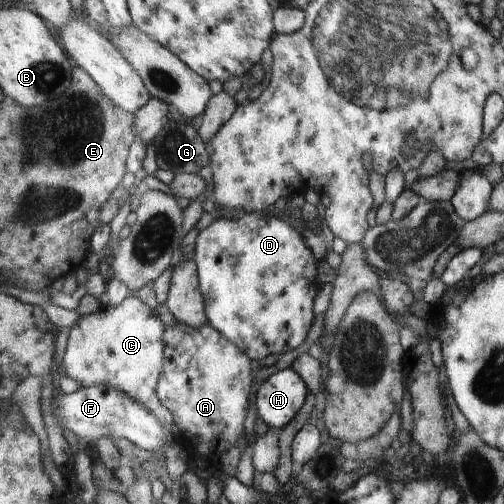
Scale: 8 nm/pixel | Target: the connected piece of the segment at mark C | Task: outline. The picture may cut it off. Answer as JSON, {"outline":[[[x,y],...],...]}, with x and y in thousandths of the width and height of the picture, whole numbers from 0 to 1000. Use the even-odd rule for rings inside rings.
{"outline":[[[268,581],[234,611],[204,611],[183,625],[163,625],[159,641],[141,655],[125,730],[161,768],[188,764],[222,766],[250,774],[274,798],[294,806],[298,815],[313,821],[339,851],[347,837],[341,815],[321,800],[313,784],[325,726],[329,718],[329,655],[312,615],[290,603]]]}

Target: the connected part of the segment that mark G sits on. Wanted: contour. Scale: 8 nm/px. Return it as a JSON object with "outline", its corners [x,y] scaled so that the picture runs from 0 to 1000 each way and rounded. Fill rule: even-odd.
{"outline":[[[339,240],[306,282],[313,298],[313,325],[349,349],[363,343],[397,343],[407,329],[419,329],[411,282],[373,242]]]}

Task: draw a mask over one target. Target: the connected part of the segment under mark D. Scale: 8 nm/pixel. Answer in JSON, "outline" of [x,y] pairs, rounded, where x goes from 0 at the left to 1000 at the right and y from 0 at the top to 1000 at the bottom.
{"outline":[[[492,417],[470,438],[431,427],[431,435],[393,468],[387,518],[399,546],[415,643],[496,710],[516,714],[546,702],[556,708],[603,679],[619,643],[619,599],[631,579],[631,540],[619,500],[571,440],[520,417]]]}

